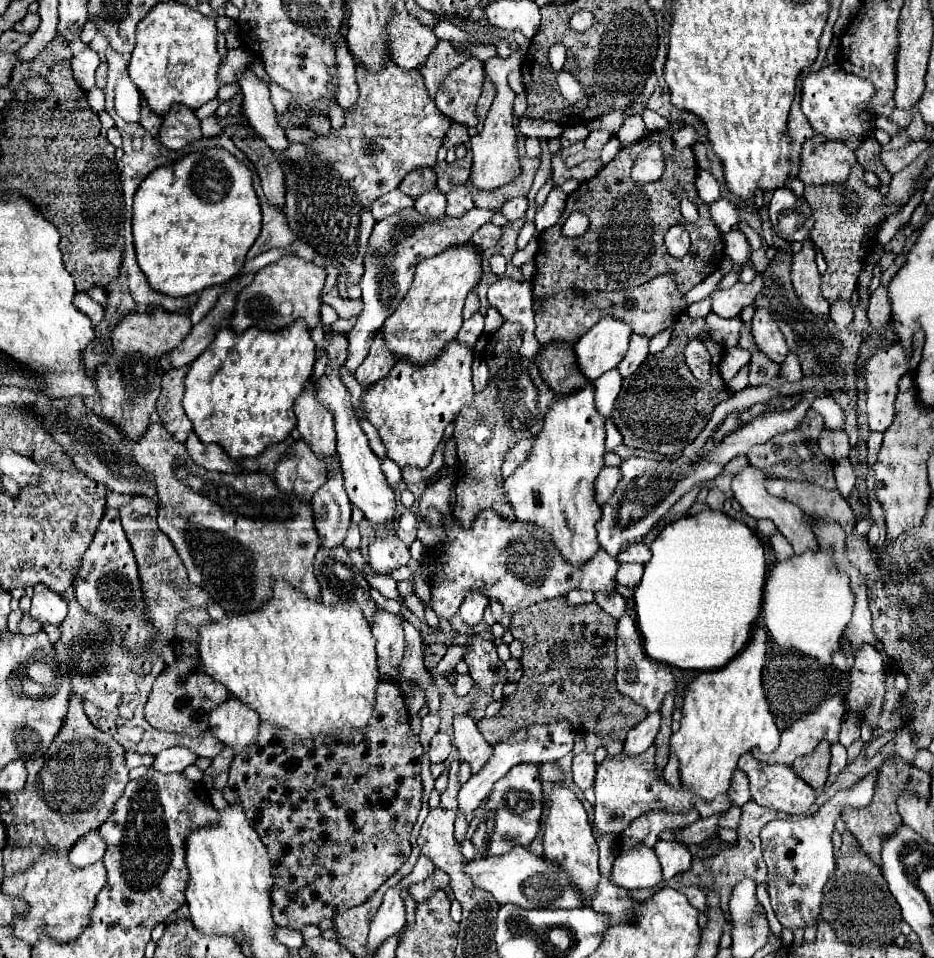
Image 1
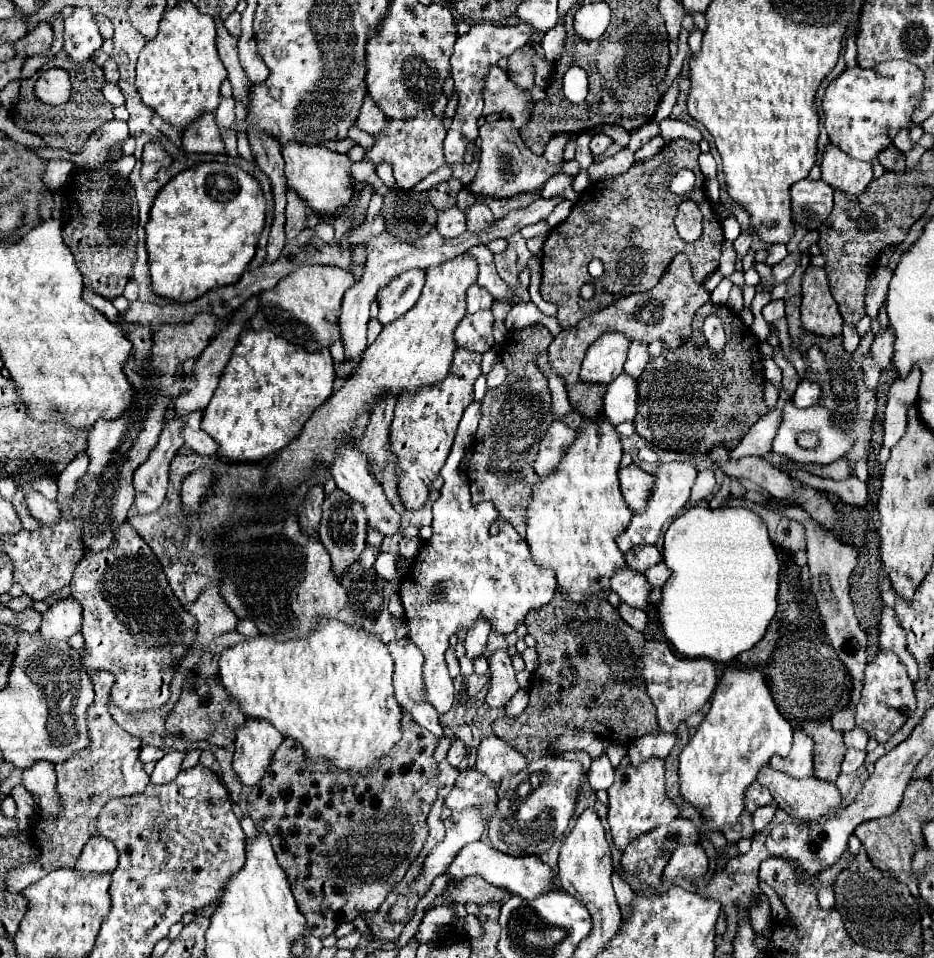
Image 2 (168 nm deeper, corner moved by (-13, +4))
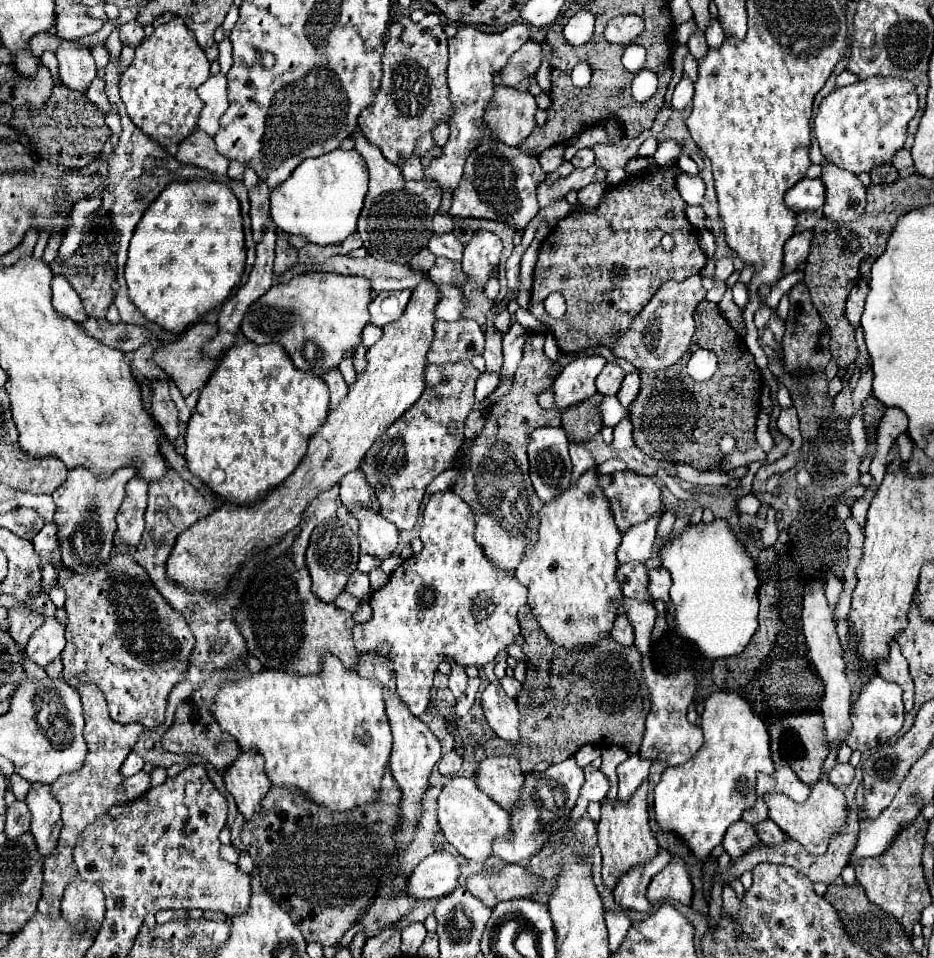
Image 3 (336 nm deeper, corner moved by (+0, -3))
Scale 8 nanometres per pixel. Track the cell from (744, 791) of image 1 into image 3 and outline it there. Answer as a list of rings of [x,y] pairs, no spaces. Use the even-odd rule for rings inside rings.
[[[757,797],[755,805],[751,809],[747,809],[741,817],[743,821],[747,821],[749,825],[757,825],[761,819],[767,819],[767,809],[765,809],[765,801],[761,797]]]

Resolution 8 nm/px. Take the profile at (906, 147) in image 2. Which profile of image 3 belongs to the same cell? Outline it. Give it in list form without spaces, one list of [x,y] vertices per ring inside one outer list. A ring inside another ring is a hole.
[[[899,149],[899,151],[895,153],[895,157],[893,157],[891,165],[895,165],[899,171],[901,171],[901,169],[907,169],[907,167],[911,167],[911,165],[913,165],[911,153],[909,153],[907,149]]]

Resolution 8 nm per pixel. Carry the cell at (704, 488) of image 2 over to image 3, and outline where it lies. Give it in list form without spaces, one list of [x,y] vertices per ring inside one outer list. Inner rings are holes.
[[[669,509],[663,513],[663,519],[661,519],[661,525],[657,529],[657,535],[659,537],[667,537],[671,533],[671,527],[673,527],[673,521],[675,521],[675,511]]]

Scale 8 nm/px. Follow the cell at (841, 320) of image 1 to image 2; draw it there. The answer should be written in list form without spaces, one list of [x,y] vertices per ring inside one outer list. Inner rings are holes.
[[[844,324],[842,338],[844,338],[844,348],[846,348],[846,352],[850,352],[850,354],[852,354],[852,352],[858,348],[858,344],[860,344],[860,336],[858,336],[856,328],[852,328],[852,326],[848,326],[848,324]]]

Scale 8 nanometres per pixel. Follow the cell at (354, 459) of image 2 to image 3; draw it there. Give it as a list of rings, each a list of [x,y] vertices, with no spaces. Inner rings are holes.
[[[357,505],[347,511],[359,523],[359,545],[361,553],[373,557],[389,557],[399,545],[397,527],[387,521],[381,513],[369,509],[369,505]]]

